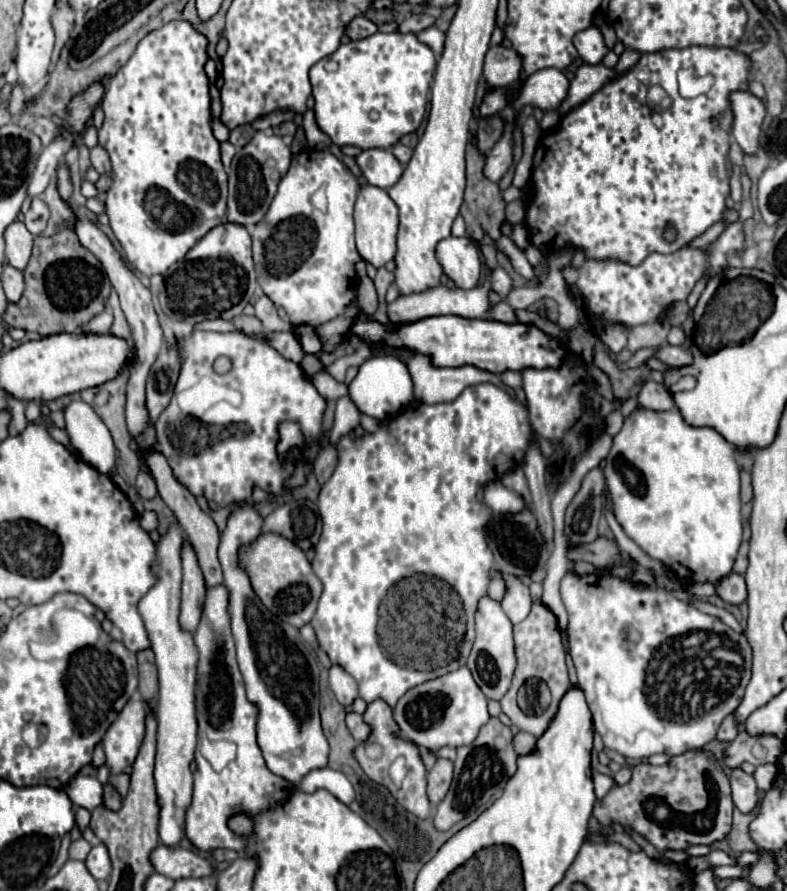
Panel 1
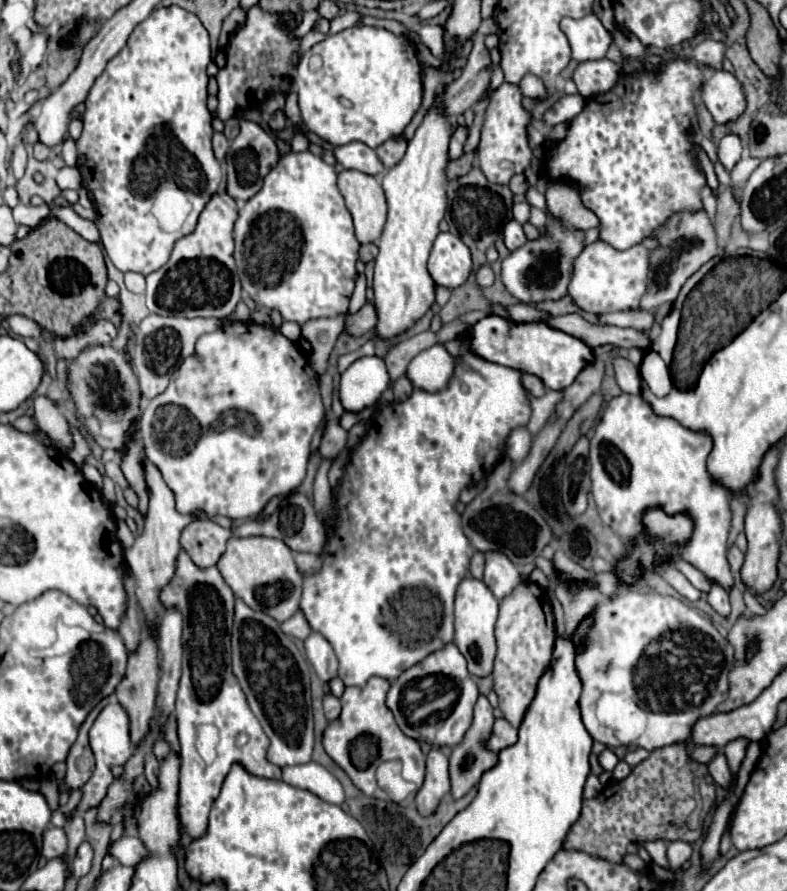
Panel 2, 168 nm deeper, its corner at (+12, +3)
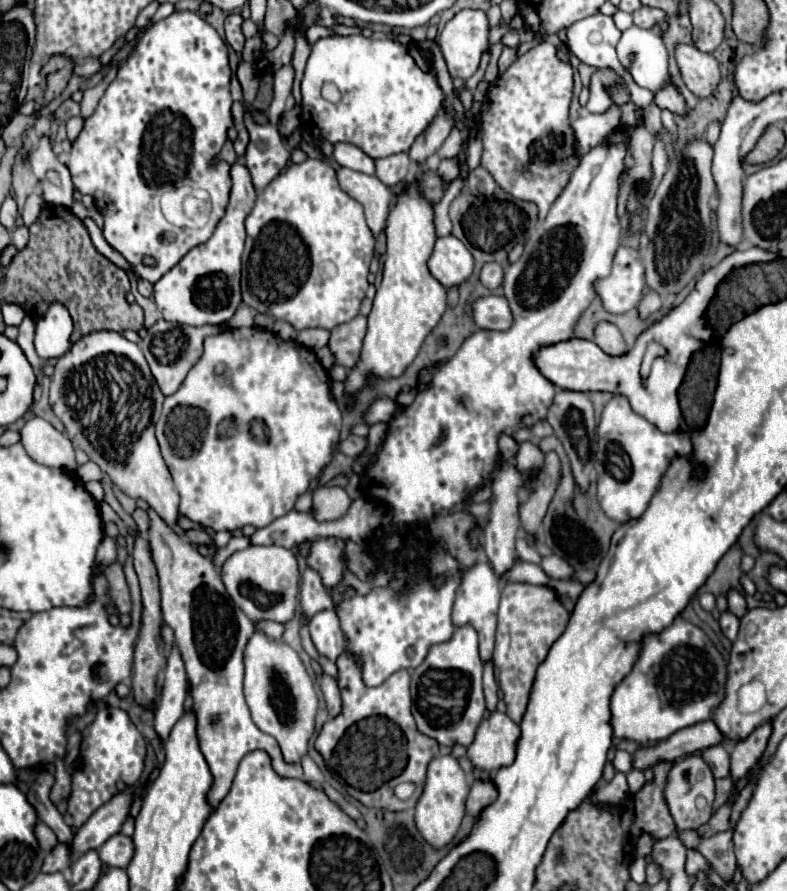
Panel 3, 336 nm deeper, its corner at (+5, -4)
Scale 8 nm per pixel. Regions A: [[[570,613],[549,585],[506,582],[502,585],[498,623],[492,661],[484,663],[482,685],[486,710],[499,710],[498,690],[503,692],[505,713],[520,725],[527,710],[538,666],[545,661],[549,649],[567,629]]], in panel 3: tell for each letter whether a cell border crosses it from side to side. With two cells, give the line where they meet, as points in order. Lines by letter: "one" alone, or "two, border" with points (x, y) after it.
A: two, border (492, 661), (496, 675), (499, 689)

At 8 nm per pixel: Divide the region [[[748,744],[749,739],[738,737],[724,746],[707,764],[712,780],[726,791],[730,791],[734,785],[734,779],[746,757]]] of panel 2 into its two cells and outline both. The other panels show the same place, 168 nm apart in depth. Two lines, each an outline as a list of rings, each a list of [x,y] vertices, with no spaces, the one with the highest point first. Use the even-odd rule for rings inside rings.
[[[738,737],[738,739],[730,741],[720,750],[723,752],[723,755],[726,756],[728,768],[730,772],[732,772],[734,779],[738,775],[738,770],[741,768],[742,761],[744,761],[746,757],[746,747],[748,747],[748,744],[750,744],[749,739]]]
[[[723,752],[716,753],[716,756],[709,761],[707,766],[715,784],[720,785],[726,791],[730,791],[734,785],[734,778],[728,768],[726,756],[723,755]]]

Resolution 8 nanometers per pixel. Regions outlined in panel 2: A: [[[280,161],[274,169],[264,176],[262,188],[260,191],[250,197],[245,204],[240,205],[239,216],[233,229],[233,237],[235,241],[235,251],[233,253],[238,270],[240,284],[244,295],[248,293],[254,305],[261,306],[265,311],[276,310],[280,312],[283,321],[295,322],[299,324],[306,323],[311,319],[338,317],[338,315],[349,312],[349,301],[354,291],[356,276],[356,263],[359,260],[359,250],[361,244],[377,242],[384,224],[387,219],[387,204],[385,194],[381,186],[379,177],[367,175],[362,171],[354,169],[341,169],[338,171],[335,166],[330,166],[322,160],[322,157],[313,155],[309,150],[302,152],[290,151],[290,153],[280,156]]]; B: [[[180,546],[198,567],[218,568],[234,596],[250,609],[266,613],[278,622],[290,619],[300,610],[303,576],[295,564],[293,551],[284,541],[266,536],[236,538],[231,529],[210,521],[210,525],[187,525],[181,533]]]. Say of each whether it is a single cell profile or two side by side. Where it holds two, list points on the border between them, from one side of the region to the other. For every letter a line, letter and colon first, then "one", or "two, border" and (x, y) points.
A: two, border (338, 171), (336, 183), (339, 193), (351, 215), (354, 234), (360, 244)
B: two, border (231, 535), (227, 539), (223, 553), (215, 565)

